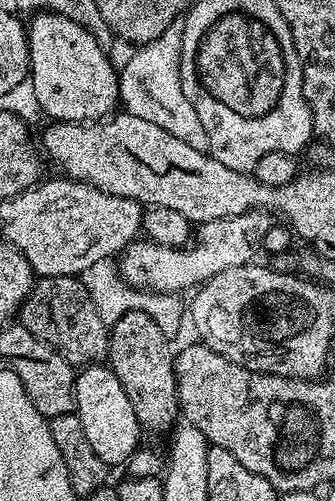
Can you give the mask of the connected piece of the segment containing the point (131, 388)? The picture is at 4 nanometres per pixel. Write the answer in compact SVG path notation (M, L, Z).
M144 311L126 313L108 332L107 366L112 368L118 381L122 381L122 389L126 389L126 397L130 397L130 405L134 405L134 413L145 432L171 432L181 414L174 347L172 351L168 343L171 343L169 336L164 335L158 322Z

